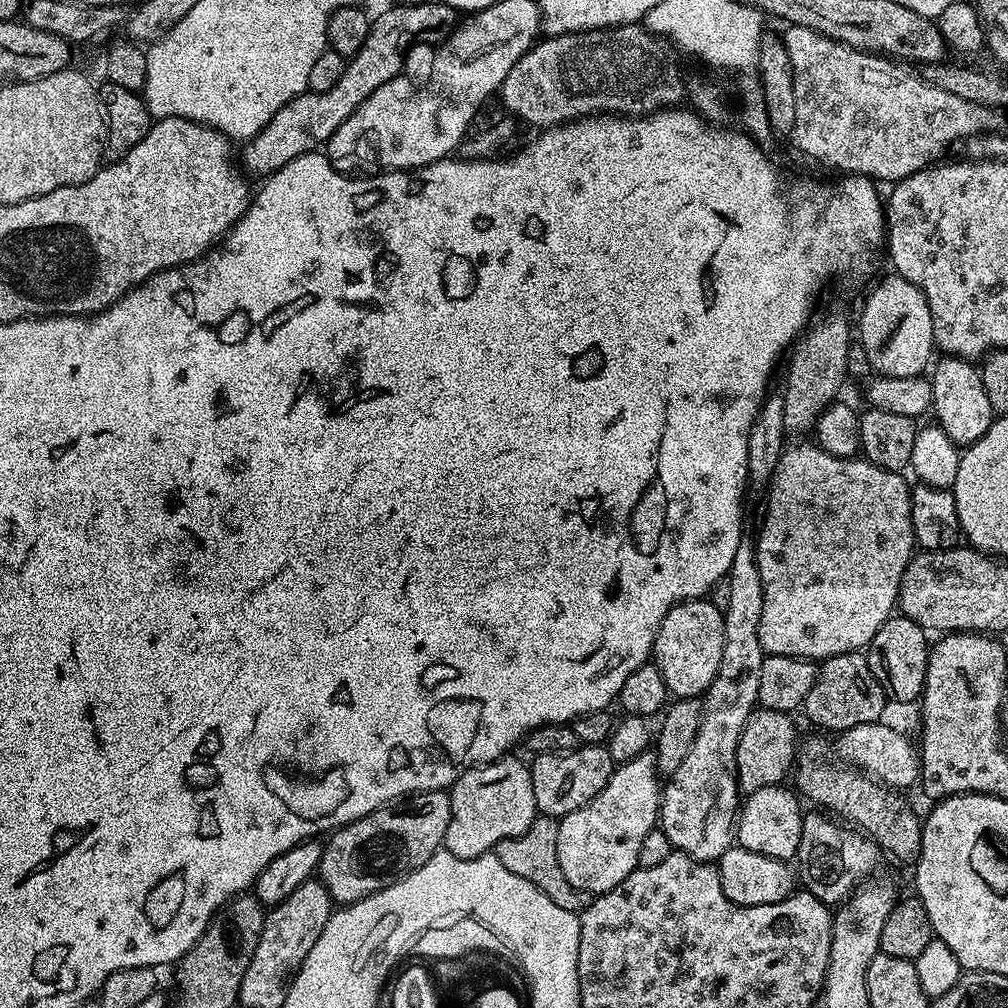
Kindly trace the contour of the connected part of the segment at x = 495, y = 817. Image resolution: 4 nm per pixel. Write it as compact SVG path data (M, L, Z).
M509 754L493 764L471 768L450 789L450 826L446 826L443 847L463 860L489 855L498 842L522 834L537 818L532 770Z

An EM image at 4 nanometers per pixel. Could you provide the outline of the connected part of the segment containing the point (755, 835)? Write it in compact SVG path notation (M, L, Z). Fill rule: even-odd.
M771 784L743 797L734 825L734 840L739 847L754 850L754 854L766 854L766 858L785 862L795 861L798 842L802 842L802 822L805 813L800 812L801 797L789 788Z

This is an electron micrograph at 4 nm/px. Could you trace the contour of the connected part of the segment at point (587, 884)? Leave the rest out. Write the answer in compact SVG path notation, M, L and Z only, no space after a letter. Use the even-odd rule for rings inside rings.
M646 751L640 756L633 756L630 762L613 767L610 782L606 782L604 789L590 803L559 817L558 866L562 866L562 874L566 874L570 886L593 894L609 892L618 886L618 882L622 882L622 878L640 867L638 850L642 850L646 834L657 827L661 795L662 784L658 779L656 757L651 751Z

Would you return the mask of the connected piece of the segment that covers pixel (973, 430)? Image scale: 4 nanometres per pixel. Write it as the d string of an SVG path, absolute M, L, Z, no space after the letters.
M944 356L935 361L930 379L932 382L931 415L936 416L935 423L957 446L978 442L978 438L982 438L982 434L990 430L994 419L992 407L986 399L986 390L982 390L979 367L975 363L960 360L957 356Z

